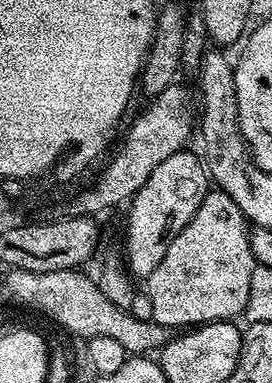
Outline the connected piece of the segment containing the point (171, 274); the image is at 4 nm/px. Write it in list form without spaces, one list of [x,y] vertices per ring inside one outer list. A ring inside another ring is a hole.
[[[217,187],[207,192],[204,203],[192,215],[192,219],[172,239],[168,251],[164,251],[164,259],[152,271],[150,277],[145,278],[144,292],[148,299],[152,299],[153,321],[167,327],[197,327],[206,325],[209,321],[229,321],[237,318],[245,310],[248,303],[248,295],[252,287],[252,271],[256,262],[250,246],[248,222],[245,215],[232,203],[232,199],[226,192]]]

